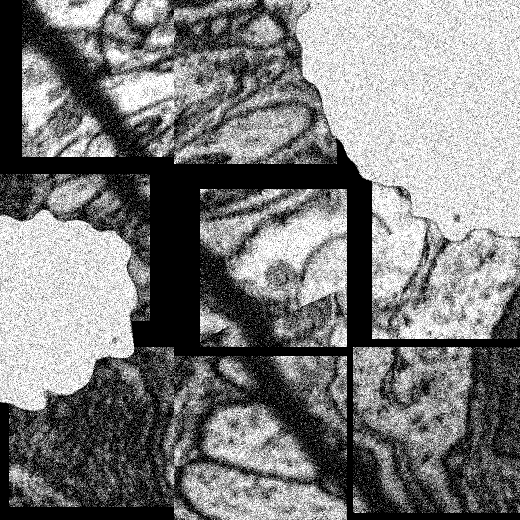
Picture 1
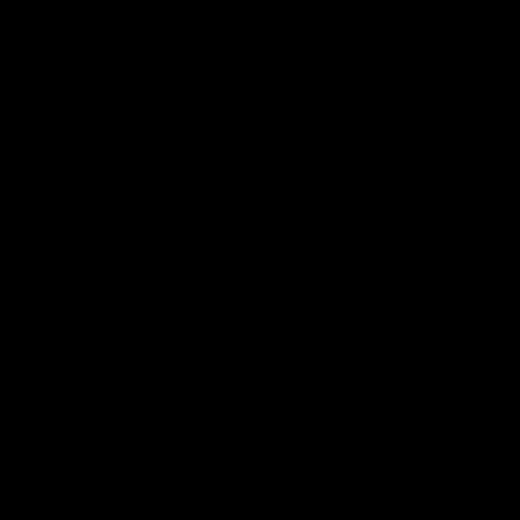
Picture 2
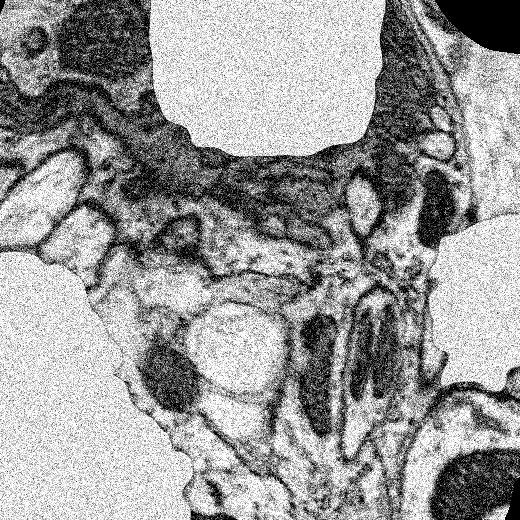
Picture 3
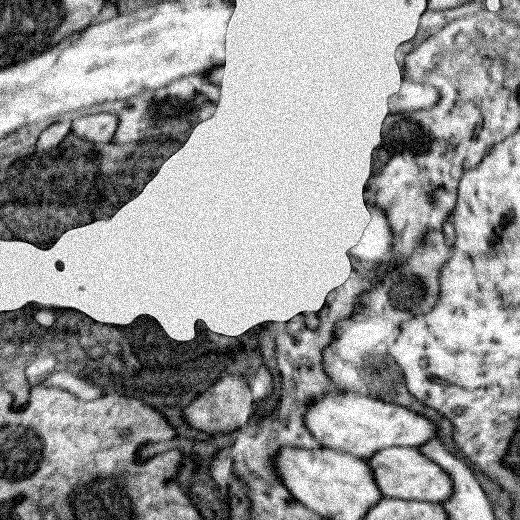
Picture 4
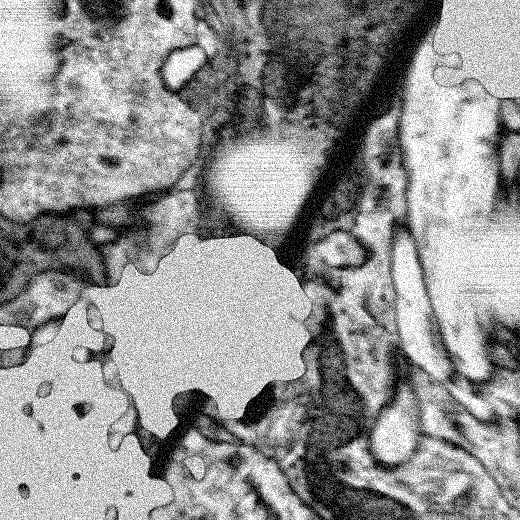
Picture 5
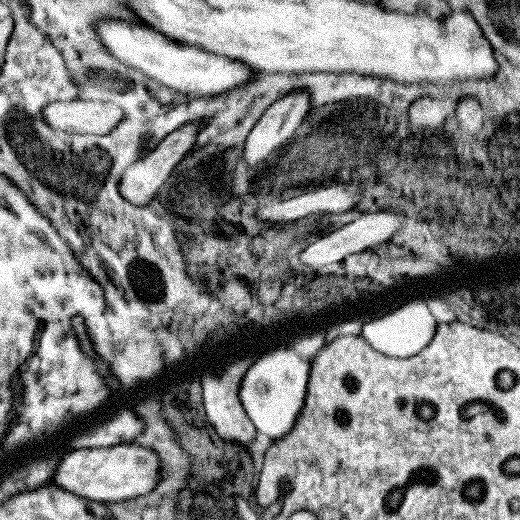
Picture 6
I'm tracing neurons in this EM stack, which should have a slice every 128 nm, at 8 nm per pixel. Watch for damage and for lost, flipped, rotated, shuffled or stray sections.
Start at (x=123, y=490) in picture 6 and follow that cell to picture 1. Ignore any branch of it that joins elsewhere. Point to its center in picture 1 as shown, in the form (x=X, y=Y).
(x=276, y=442)

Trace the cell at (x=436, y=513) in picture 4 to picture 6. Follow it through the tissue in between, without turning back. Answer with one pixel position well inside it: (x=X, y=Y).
(x=54, y=516)

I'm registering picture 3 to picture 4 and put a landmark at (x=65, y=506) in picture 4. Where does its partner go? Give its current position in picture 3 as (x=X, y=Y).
(x=121, y=14)

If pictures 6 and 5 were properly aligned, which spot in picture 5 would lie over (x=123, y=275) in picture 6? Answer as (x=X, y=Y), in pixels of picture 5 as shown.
(x=251, y=427)

